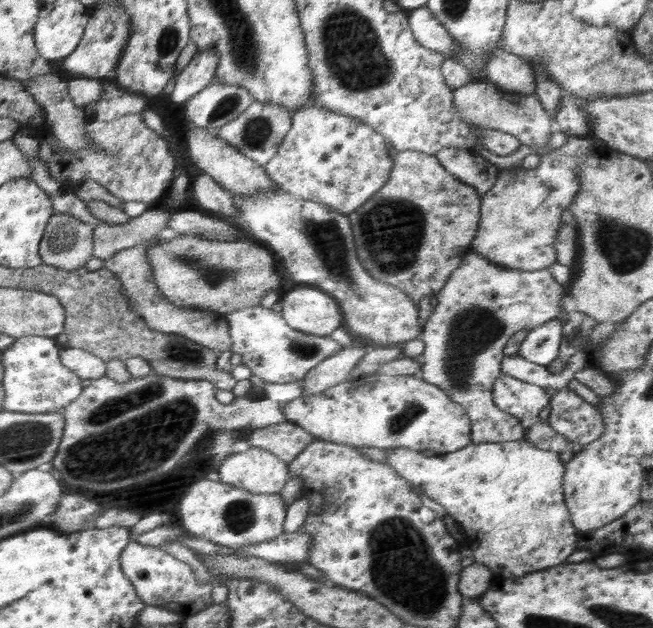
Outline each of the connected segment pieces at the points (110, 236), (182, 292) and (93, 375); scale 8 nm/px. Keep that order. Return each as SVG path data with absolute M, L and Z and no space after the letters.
M159 204L141 215L132 217L126 224L102 223L95 226L92 231L93 257L106 260L140 241L158 237L158 232L167 227L167 222L173 214L174 211L169 211Z
M178 234L173 239L159 240L149 247L147 259L151 264L153 281L168 302L188 310L208 310L208 312L232 314L248 306L262 302L263 294L270 289L278 290L281 278L276 273L277 258L268 248L245 240L224 241L204 238L201 235Z
M62 347L59 357L60 363L82 380L103 378L106 375L107 364L86 350Z

